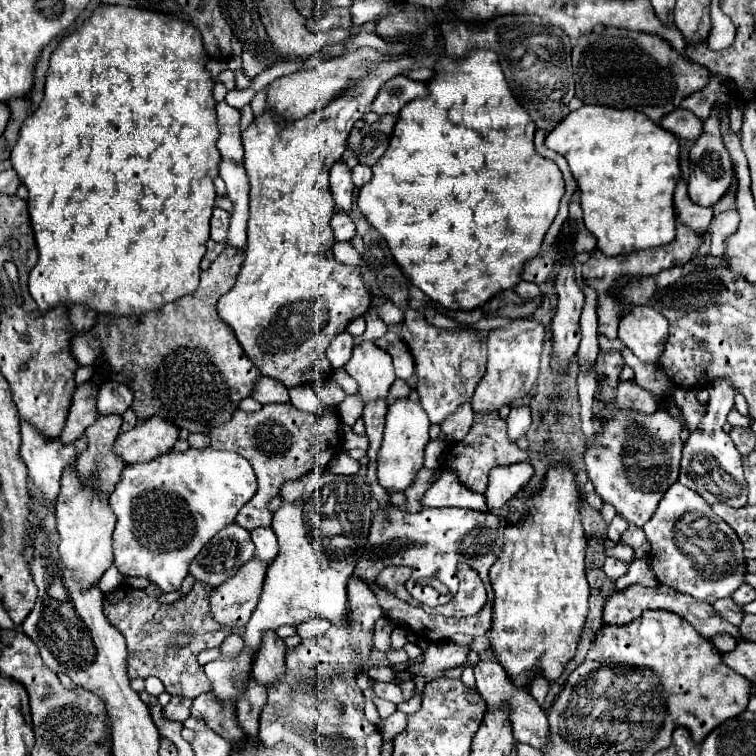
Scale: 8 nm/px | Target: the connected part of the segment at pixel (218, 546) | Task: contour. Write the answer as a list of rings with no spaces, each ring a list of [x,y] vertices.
[[[229,524],[219,534],[215,534],[201,552],[193,558],[189,574],[207,586],[217,588],[253,558],[255,546],[251,544],[249,532],[237,524]]]

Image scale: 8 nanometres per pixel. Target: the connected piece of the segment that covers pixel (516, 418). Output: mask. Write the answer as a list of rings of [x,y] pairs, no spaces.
[[[513,406],[507,418],[507,434],[515,442],[521,434],[525,434],[531,426],[531,408],[529,406]]]

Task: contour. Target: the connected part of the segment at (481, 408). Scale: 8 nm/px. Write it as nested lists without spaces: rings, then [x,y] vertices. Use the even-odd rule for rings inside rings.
[[[519,318],[513,320],[505,328],[495,328],[487,336],[489,344],[489,358],[487,358],[487,372],[475,388],[471,398],[473,412],[487,414],[497,412],[503,406],[513,404],[521,396],[527,396],[539,376],[539,354],[545,340],[545,328],[537,324],[533,318]]]

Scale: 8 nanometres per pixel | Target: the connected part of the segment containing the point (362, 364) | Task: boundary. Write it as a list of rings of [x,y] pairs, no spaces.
[[[373,342],[357,344],[345,370],[353,380],[357,380],[357,396],[365,404],[371,400],[385,400],[395,382],[391,356],[377,348]]]

